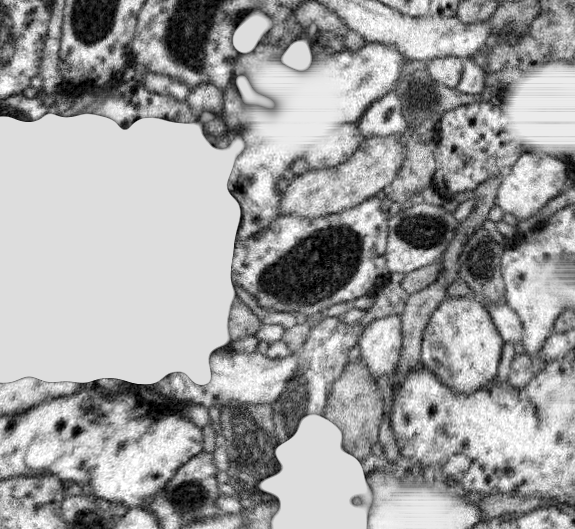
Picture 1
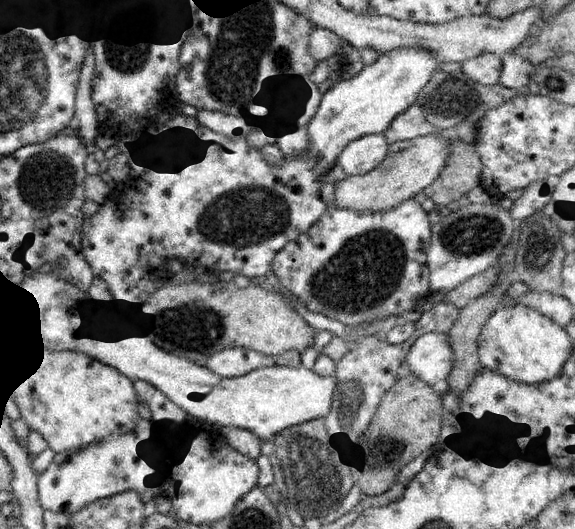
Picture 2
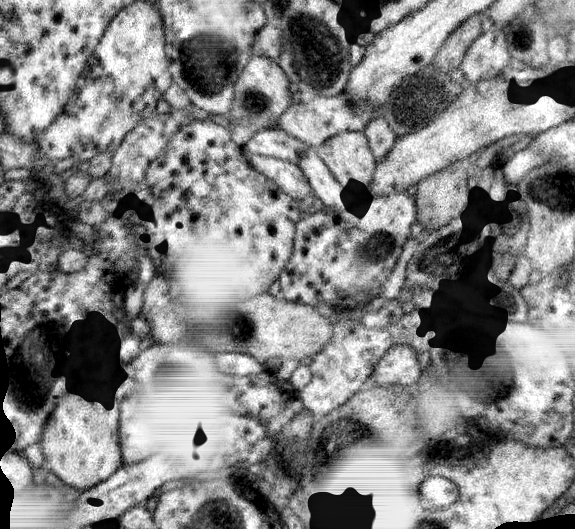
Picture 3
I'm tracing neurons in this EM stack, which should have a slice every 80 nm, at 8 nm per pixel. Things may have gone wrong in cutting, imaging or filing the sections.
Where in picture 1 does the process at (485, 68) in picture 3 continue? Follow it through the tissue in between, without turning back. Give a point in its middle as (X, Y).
(449, 72)

